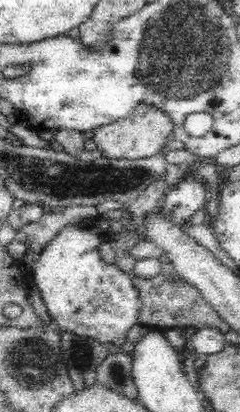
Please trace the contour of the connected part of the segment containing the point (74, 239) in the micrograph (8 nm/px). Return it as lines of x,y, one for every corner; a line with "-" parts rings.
67,224
46,246
39,248
33,277
52,322
94,337
106,346
116,344
121,347
127,340
127,332
138,322
140,301
131,273
103,262
100,247
109,239
110,234
98,234
80,224

